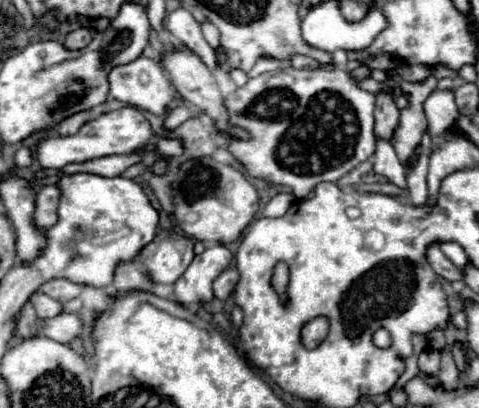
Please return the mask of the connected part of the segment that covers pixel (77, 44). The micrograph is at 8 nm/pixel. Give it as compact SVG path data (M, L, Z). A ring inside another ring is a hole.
M76 28L66 34L62 46L68 50L80 50L80 48L86 48L86 44L90 44L90 40L92 40L92 32L88 28Z

